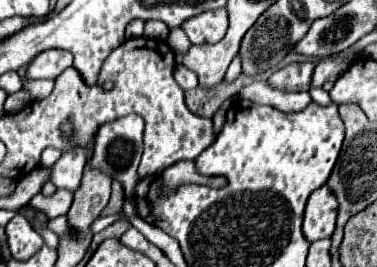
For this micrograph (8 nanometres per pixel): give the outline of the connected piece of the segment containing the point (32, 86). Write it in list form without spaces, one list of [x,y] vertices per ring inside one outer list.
[[[25,64],[25,66],[21,66],[17,70],[17,74],[19,74],[21,82],[23,82],[23,90],[29,92],[31,100],[43,100],[43,98],[47,98],[51,94],[51,90],[53,90],[53,80],[33,80],[33,78],[27,78],[25,76],[27,70],[29,70],[29,64]]]

